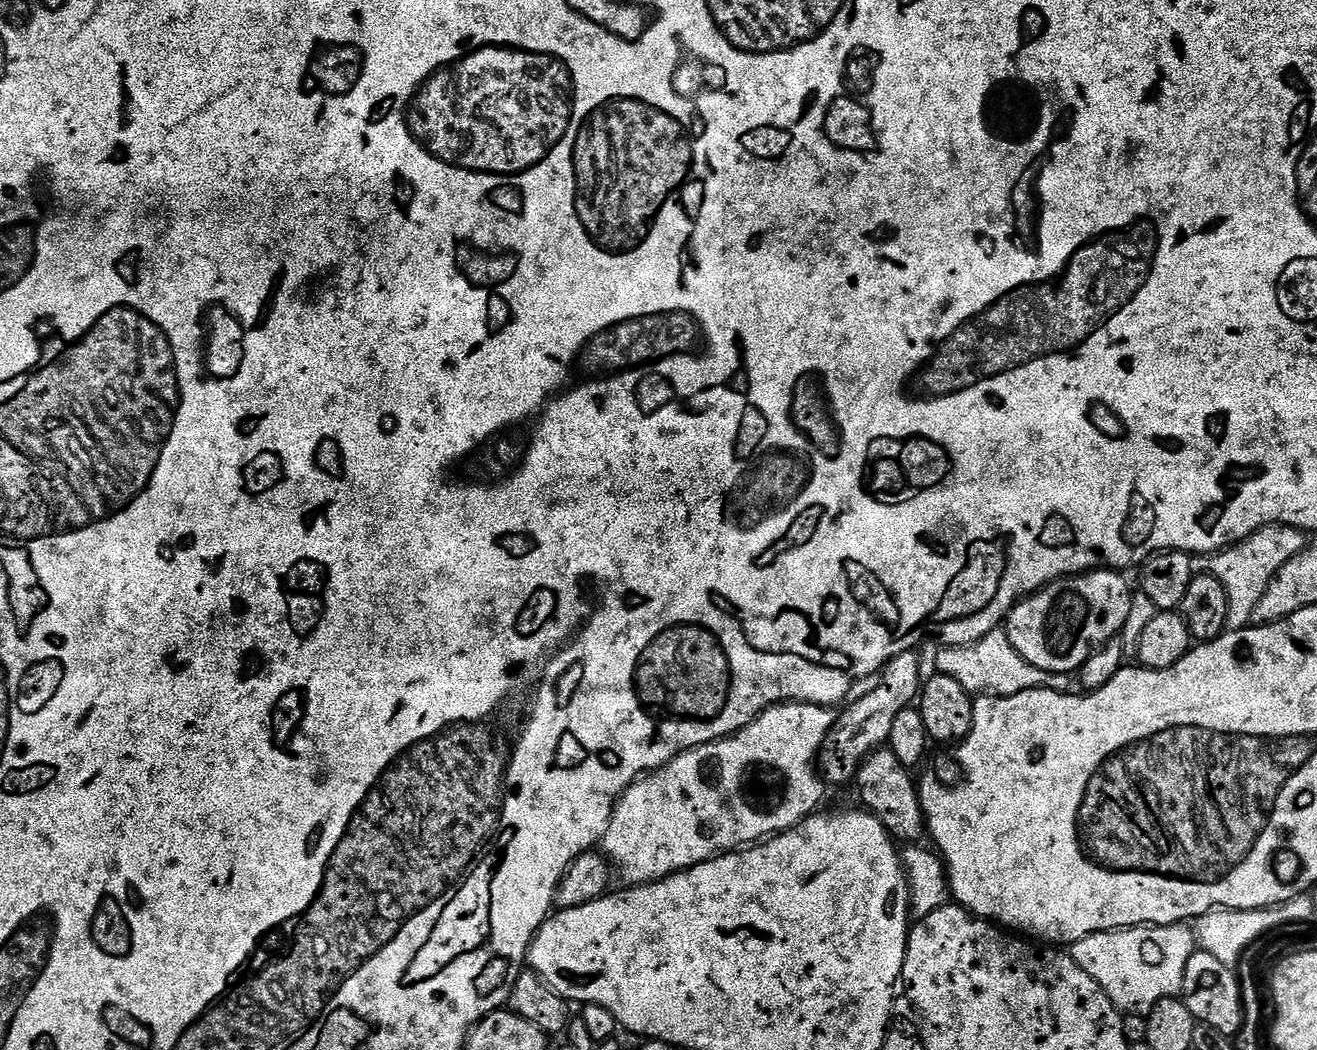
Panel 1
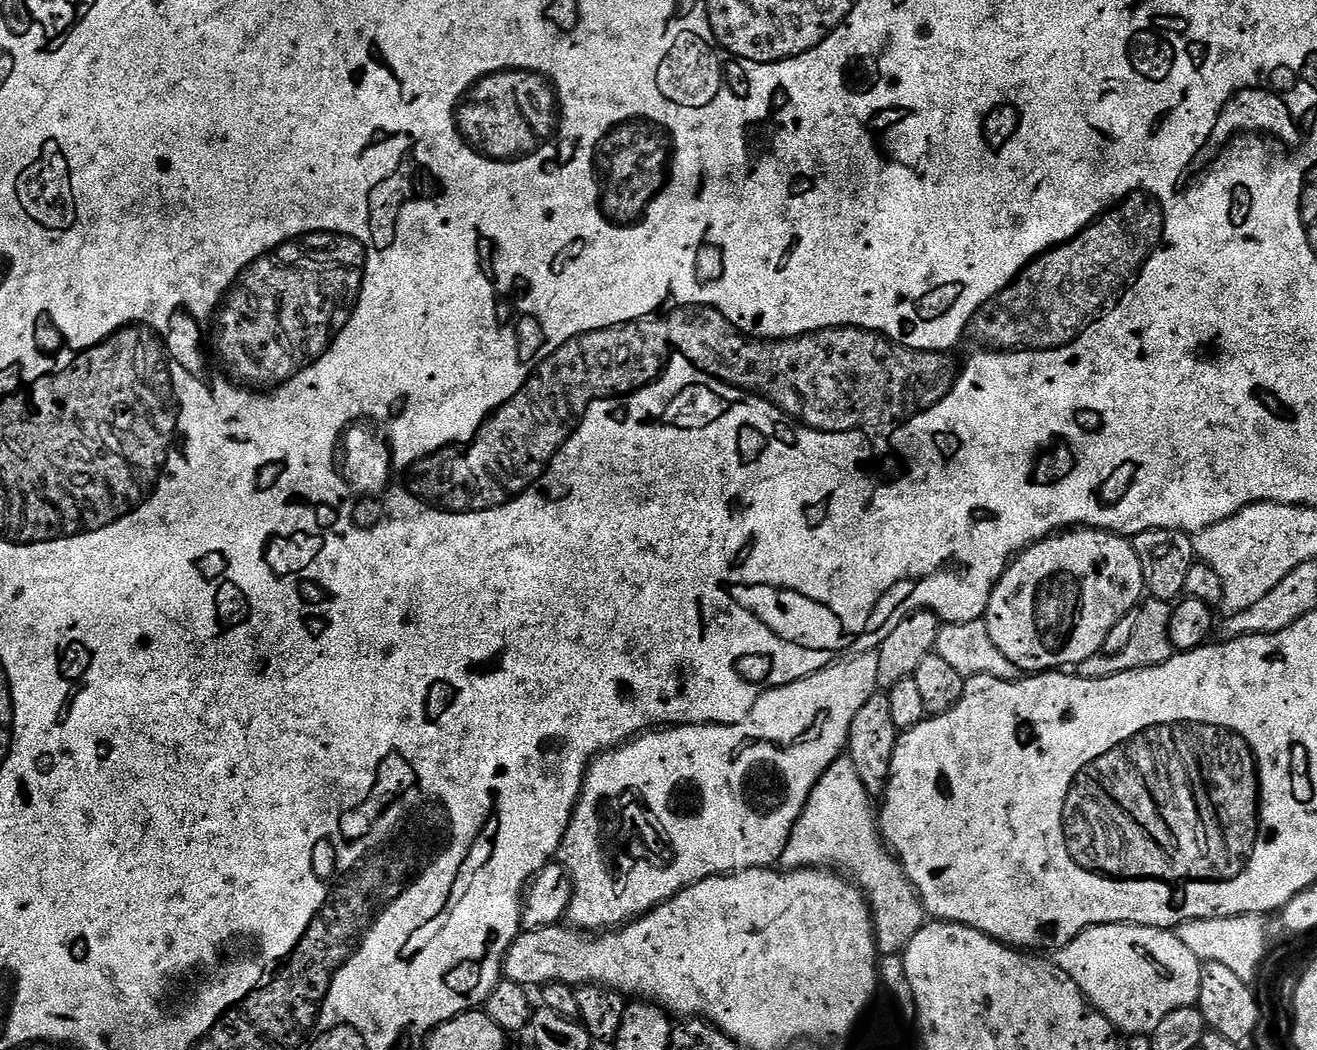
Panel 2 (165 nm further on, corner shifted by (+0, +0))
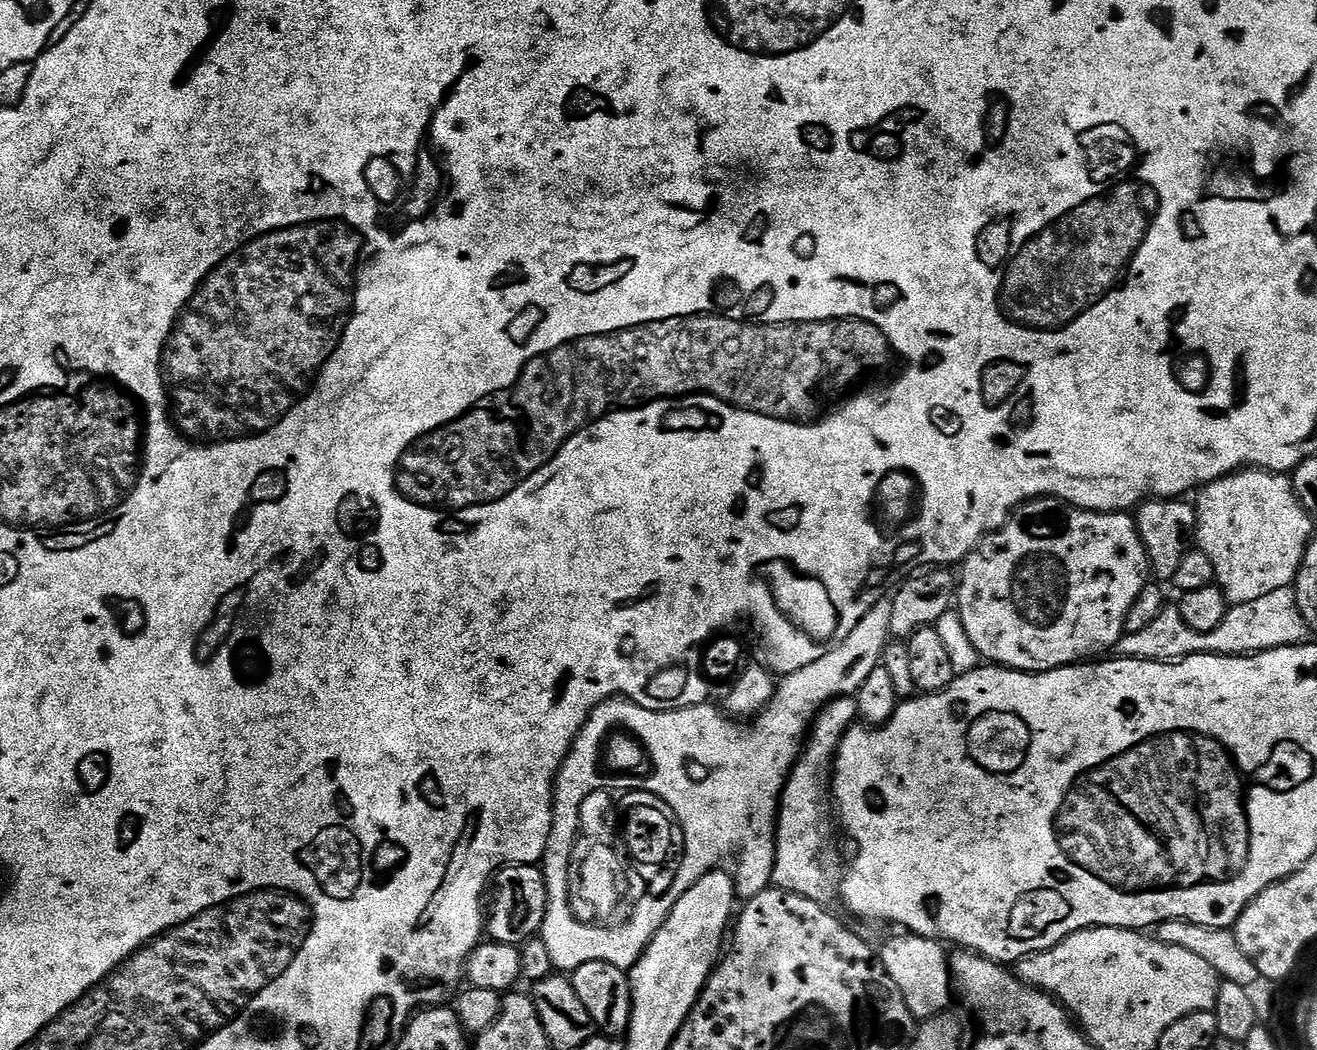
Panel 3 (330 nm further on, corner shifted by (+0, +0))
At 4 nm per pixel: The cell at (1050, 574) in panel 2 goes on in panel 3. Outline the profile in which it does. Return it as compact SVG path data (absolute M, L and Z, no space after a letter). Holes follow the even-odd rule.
M1051 498L1029 500L1027 504L1021 504L997 532L984 537L982 543L964 559L960 570L958 587L954 592L954 608L960 614L967 637L970 642L974 642L974 650L978 650L981 657L993 665L1030 673L1067 668L1069 664L1088 662L1111 653L1125 633L1126 614L1130 614L1134 598L1138 598L1138 594L1142 594L1142 590L1150 582L1148 555L1136 529L1135 519L1128 512L1088 512L1085 508L1075 508L1072 504L1065 504L1063 500Z

